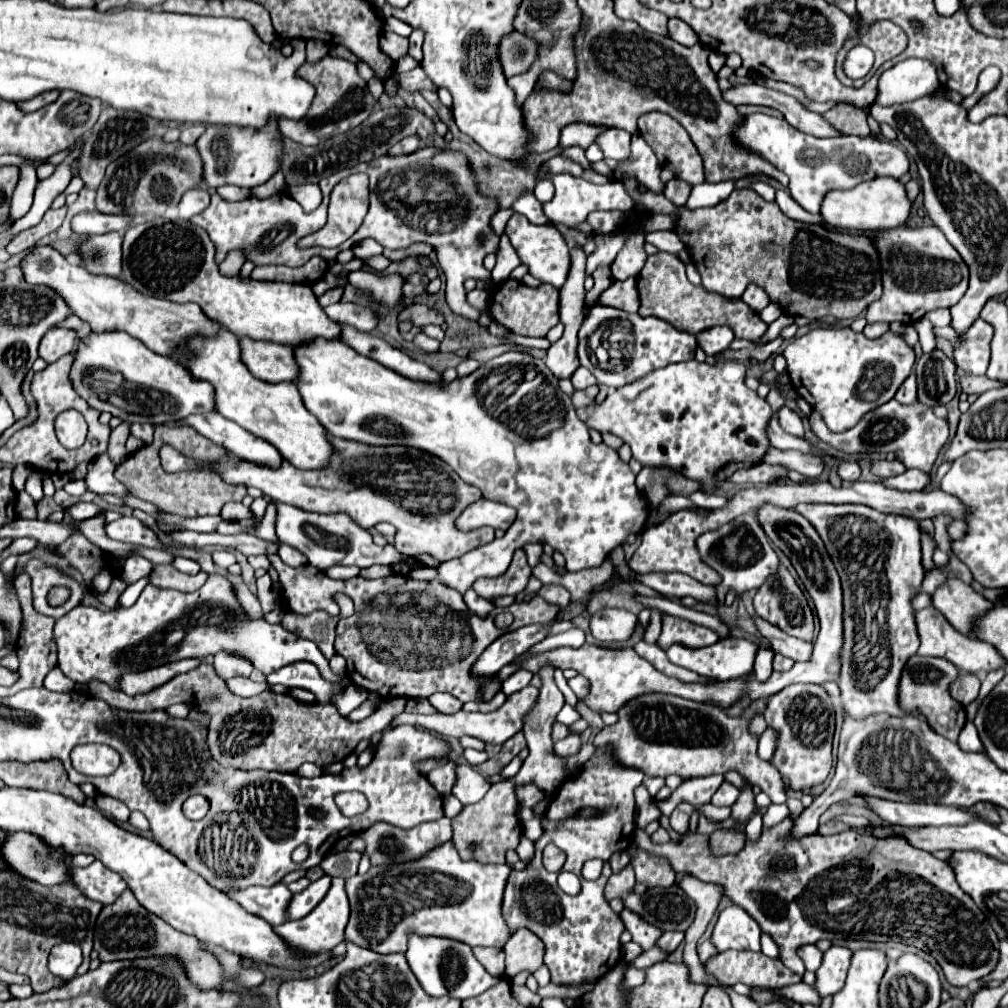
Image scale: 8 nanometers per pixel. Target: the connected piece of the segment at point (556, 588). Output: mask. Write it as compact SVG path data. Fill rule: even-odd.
M543 585L541 591L539 591L539 595L541 595L545 601L549 601L549 603L559 605L561 611L563 611L563 609L567 607L567 603L571 601L569 591L567 591L565 587L561 587L561 585Z

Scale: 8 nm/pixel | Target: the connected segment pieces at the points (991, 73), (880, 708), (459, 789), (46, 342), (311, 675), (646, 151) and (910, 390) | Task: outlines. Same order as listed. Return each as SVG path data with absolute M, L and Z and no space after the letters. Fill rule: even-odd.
M987 67L987 69L979 75L979 85L977 85L975 93L971 95L971 99L973 99L973 101L979 101L979 97L981 97L983 93L989 93L989 91L995 87L995 83L999 83L999 79L1001 79L999 69L997 69L997 67Z
M797 505L797 513L813 523L819 531L843 585L843 653L839 689L845 711L851 717L867 717L871 713L907 715L897 703L897 685L903 665L917 653L919 637L911 607L911 597L923 581L919 523L903 515L885 515L867 505Z
M459 765L455 771L455 785L451 793L463 803L473 805L485 797L487 781L479 771L475 771L471 765Z
M51 329L43 335L43 341L39 345L39 357L45 363L55 363L63 355L71 353L75 349L75 343L79 339L77 331L69 329Z
M301 661L301 663L291 663L289 667L283 667L271 675L267 675L267 681L271 685L283 685L287 689L307 689L317 697L317 703L327 705L329 697L339 689L339 685L325 681L317 667L313 663Z
M639 134L632 135L630 156L619 162L614 169L614 179L619 179L624 175L635 177L640 183L648 187L649 190L659 194L663 193L665 184L660 179L661 166L655 153Z
M911 373L907 377L907 381L903 381L903 385L897 389L895 399L899 403L915 403L917 401L917 383L915 383L915 375Z

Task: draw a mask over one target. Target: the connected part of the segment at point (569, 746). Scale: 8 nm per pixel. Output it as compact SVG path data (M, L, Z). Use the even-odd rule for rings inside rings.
M567 735L565 739L557 741L557 743L553 745L553 749L555 749L555 755L559 755L559 757L569 757L569 755L573 755L573 753L579 751L579 745L581 745L579 735Z

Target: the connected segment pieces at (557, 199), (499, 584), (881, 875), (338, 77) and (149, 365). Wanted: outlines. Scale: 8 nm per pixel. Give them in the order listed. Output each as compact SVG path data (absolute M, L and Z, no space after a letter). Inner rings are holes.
M537 171L535 179L549 179L555 185L555 194L551 201L542 204L543 211L547 217L551 217L551 221L559 221L569 225L579 225L581 221L587 219L589 213L593 211L611 211L611 209L619 209L619 211L629 211L635 207L633 199L629 197L629 193L625 191L625 187L619 181L613 181L609 187L597 187L581 177L573 177L569 173L559 173L559 175L551 175L551 173L543 173Z
M517 551L509 569L501 575L501 577L495 577L495 579L477 579L473 589L485 597L485 599L491 599L491 597L501 597L501 595L507 595L507 593L519 593L519 589L525 589L527 585L527 579L531 577L531 567L527 565L527 559L525 559L525 553L523 551Z
M787 817L771 829L763 827L759 841L745 839L743 849L727 857L715 857L709 849L709 835L699 835L695 831L683 833L679 841L655 845L645 831L637 829L635 843L639 849L653 853L655 857L663 857L675 873L689 873L705 883L721 885L723 895L745 909L759 923L761 931L773 937L773 941L779 945L781 963L799 975L805 973L805 967L797 955L797 949L807 943L817 943L823 937L833 937L833 941L891 939L917 947L937 959L947 981L955 987L969 985L995 969L999 961L999 939L981 909L967 893L963 893L963 889L959 889L955 883L955 873L947 861L939 861L931 853L911 847L903 839L875 839L855 829L829 837L813 833L793 839L791 825L793 819Z
M325 55L317 63L303 63L299 69L299 77L303 77L307 83L315 87L315 99L311 101L311 109L307 111L307 117L303 121L291 121L285 117L279 119L279 131L283 133L283 137L301 145L319 145L321 141L333 135L357 127L371 115L377 103L367 89L367 81L361 79L357 65L347 59Z
M103 331L87 333L79 339L71 367L73 389L97 411L107 411L127 423L161 425L185 419L193 413L213 411L213 387L207 381L195 381L173 359L147 349L141 341L127 333ZM107 371L119 373L123 383L109 389Z

